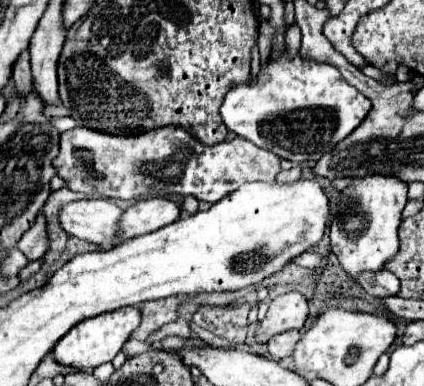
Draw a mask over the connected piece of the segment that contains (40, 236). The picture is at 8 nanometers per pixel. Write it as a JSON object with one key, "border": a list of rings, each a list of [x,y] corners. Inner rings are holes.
{"border":[[[42,215],[36,217],[36,223],[22,235],[18,241],[18,249],[26,255],[28,261],[42,259],[48,249],[48,233],[46,233],[46,221],[42,221]]]}

